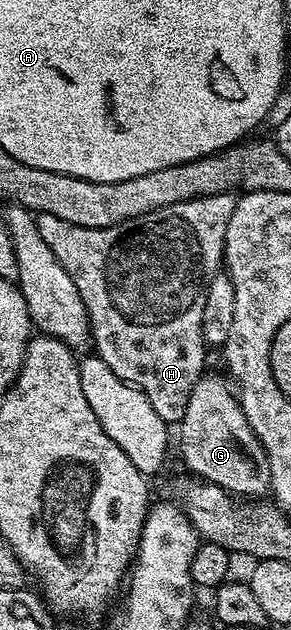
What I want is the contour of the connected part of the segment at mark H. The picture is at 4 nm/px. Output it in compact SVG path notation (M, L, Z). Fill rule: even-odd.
M233 192L200 196L187 202L175 202L151 214L131 218L106 228L88 228L63 222L55 214L37 216L39 234L51 246L51 254L59 258L63 270L79 290L87 310L91 344L96 356L119 378L128 380L151 402L151 407L166 426L180 425L187 414L187 398L195 390L195 382L206 371L203 338L203 302L207 302L209 280L218 271L225 250L227 222L235 210L238 197Z

